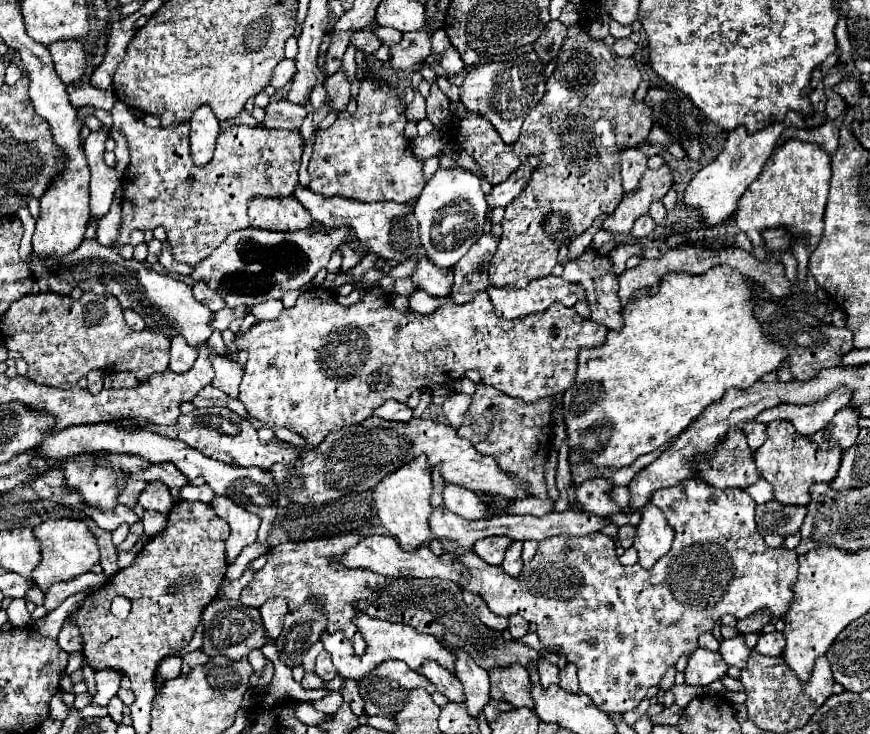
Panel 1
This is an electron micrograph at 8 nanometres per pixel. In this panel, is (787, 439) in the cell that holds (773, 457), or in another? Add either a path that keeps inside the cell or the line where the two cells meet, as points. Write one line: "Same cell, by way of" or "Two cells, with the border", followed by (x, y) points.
Same cell, by way of (777, 457)

